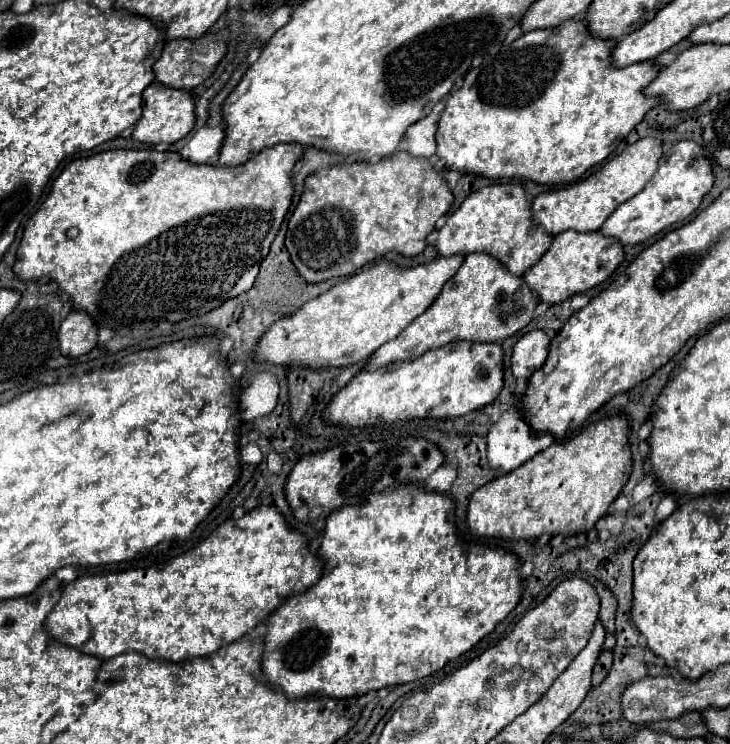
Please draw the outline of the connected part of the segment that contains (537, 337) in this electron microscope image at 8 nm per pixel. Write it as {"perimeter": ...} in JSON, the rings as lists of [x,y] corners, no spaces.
{"perimeter":[[[535,328],[527,332],[515,346],[511,354],[511,372],[517,380],[527,380],[537,368],[543,366],[547,358],[547,346],[549,346],[549,336]]]}

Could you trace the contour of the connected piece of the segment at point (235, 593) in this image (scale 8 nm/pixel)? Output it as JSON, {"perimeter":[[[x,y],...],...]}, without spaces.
{"perimeter":[[[261,506],[239,520],[225,520],[209,538],[161,566],[127,570],[105,576],[77,578],[65,586],[61,600],[45,620],[45,632],[65,646],[107,660],[125,652],[139,652],[151,660],[181,662],[207,656],[245,636],[289,596],[303,592],[321,576],[321,562],[309,550],[303,534],[291,530],[275,506]]]}

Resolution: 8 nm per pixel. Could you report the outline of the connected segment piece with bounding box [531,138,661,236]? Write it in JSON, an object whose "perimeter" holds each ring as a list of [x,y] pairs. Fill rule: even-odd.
{"perimeter":[[[641,138],[635,144],[627,146],[619,156],[605,162],[599,170],[595,170],[591,176],[587,176],[581,182],[543,192],[539,194],[531,204],[533,222],[543,226],[551,236],[575,230],[575,232],[597,232],[607,216],[623,202],[639,194],[645,184],[651,180],[651,176],[657,170],[657,162],[661,158],[661,140],[657,138]]]}

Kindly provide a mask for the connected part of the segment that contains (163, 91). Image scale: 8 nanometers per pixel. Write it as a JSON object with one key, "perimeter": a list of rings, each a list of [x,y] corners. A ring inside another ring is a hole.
{"perimeter":[[[157,82],[145,88],[143,92],[143,114],[137,120],[131,138],[137,142],[143,142],[147,146],[157,146],[157,144],[175,144],[177,140],[185,138],[187,132],[193,128],[195,122],[195,100],[189,92],[185,90],[173,90],[165,88]]]}

